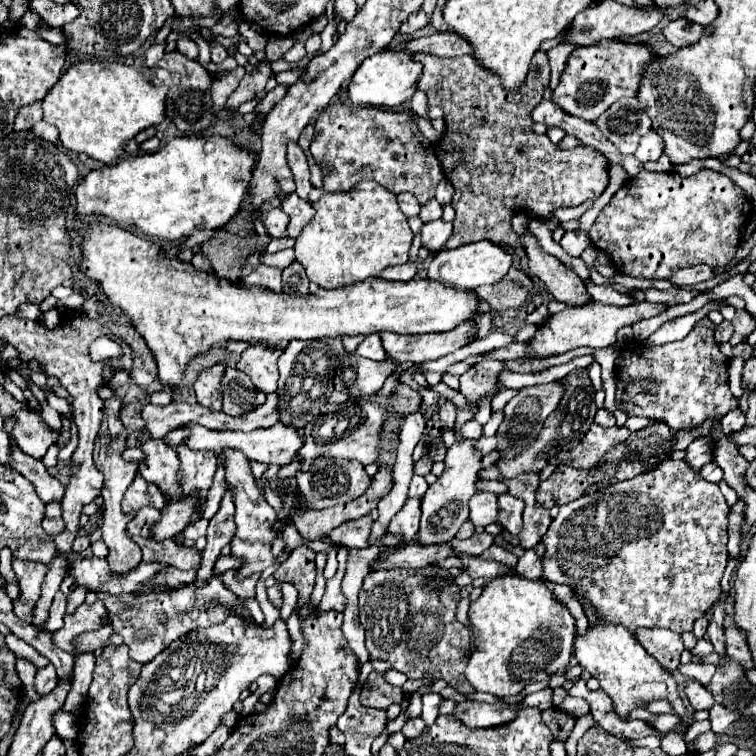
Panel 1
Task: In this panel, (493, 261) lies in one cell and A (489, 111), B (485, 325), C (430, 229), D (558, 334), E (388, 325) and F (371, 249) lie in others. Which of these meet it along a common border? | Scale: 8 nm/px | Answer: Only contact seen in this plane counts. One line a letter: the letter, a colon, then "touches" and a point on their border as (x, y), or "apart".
A: touches (481, 240)
B: apart
C: touches (438, 251)
D: apart
E: touches (448, 284)
F: apart

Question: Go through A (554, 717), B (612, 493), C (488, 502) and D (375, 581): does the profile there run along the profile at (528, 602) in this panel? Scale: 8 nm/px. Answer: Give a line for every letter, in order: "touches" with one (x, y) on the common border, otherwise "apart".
A: apart
B: touches (547, 579)
C: apart
D: touches (468, 660)

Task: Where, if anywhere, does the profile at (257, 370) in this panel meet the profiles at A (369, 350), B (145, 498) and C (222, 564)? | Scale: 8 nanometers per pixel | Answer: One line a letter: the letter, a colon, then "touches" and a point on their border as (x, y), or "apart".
A: apart
B: apart
C: apart

